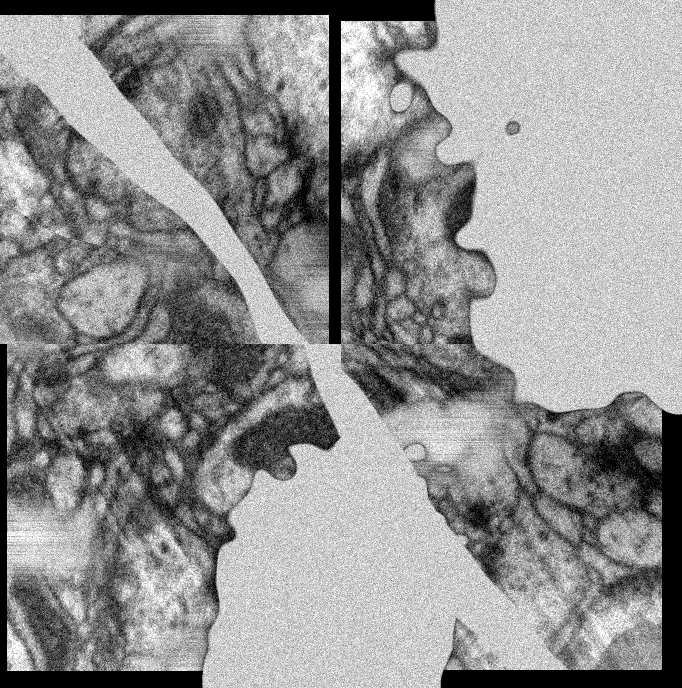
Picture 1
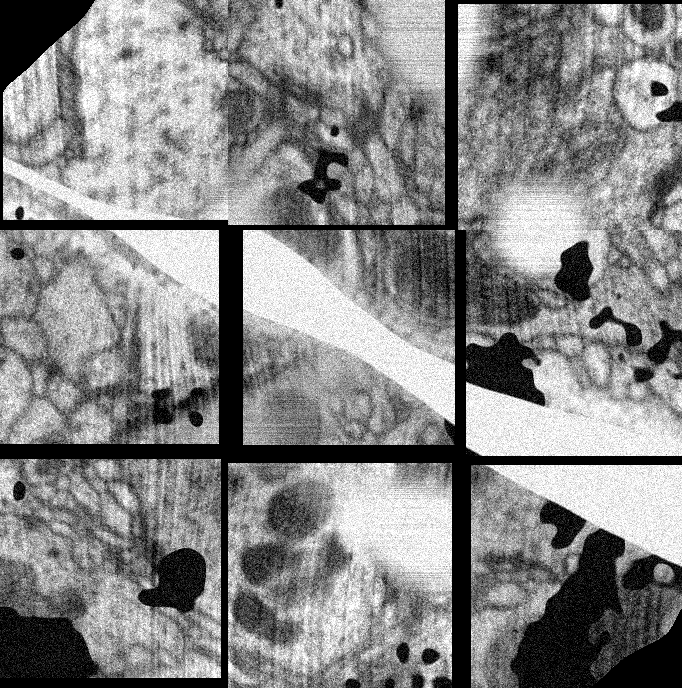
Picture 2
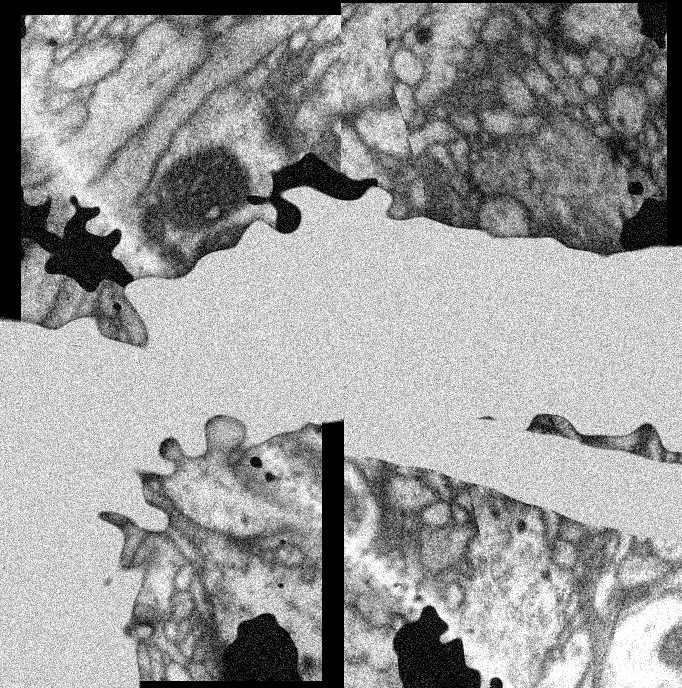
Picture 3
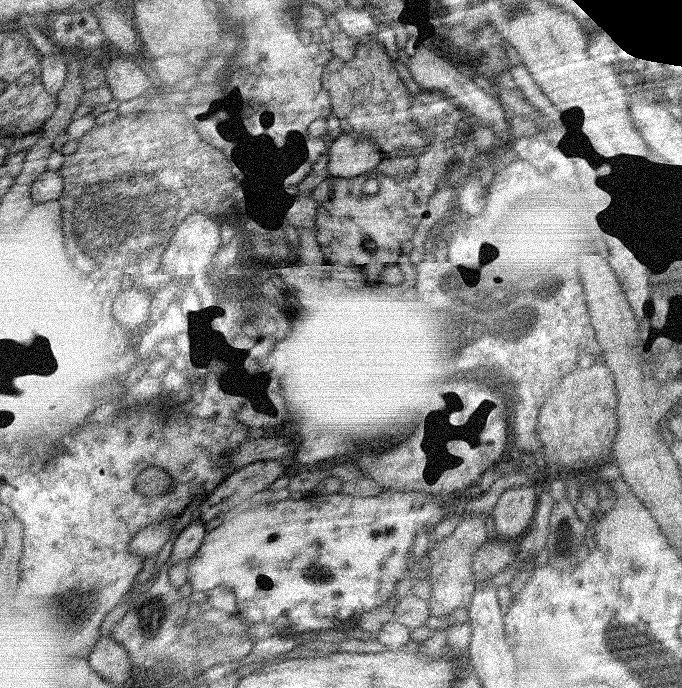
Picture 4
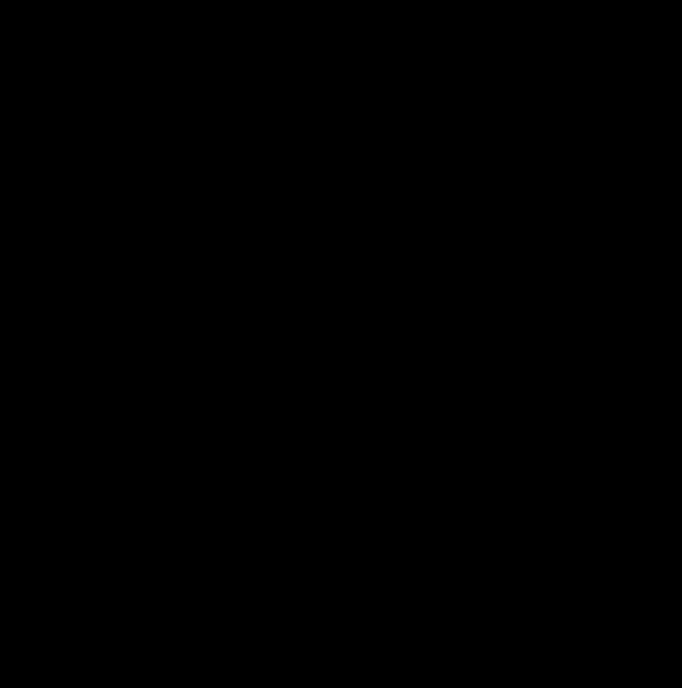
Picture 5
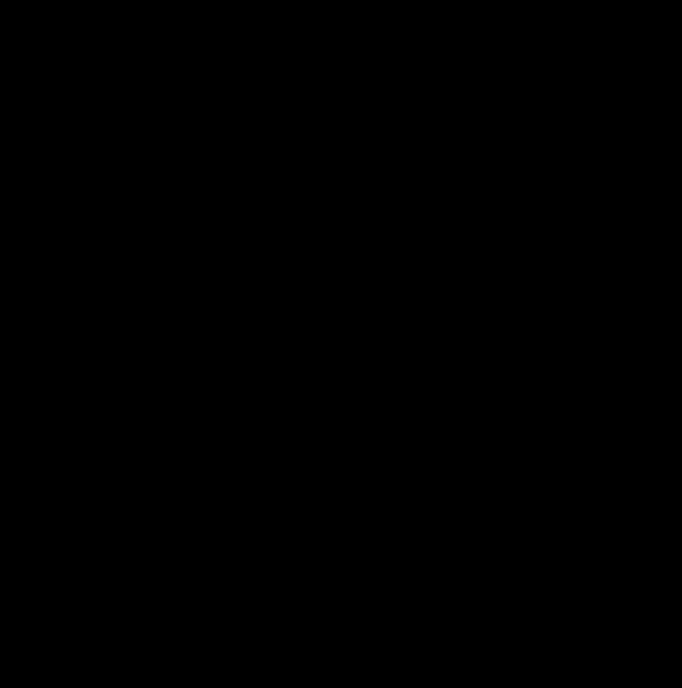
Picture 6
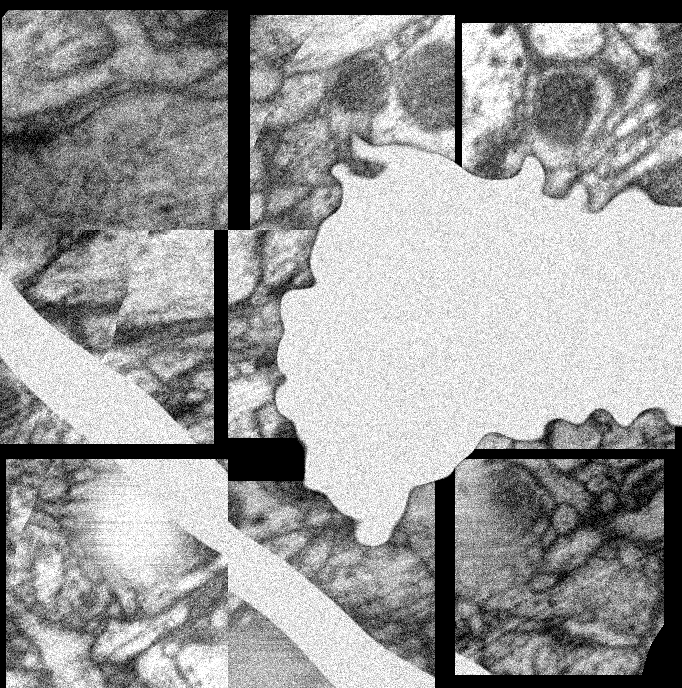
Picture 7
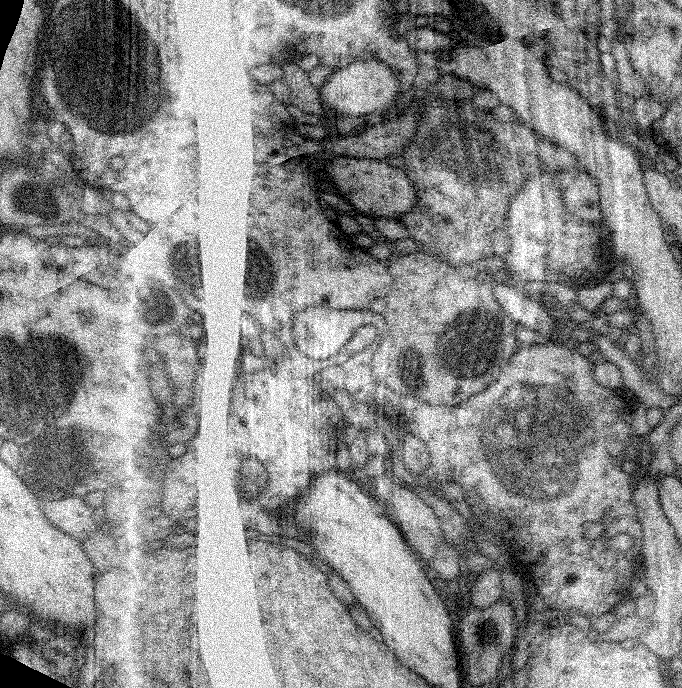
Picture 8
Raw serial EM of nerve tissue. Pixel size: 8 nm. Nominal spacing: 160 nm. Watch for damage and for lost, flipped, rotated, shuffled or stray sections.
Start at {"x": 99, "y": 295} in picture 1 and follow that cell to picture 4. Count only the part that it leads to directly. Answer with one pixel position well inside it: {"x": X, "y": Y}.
{"x": 186, "y": 255}

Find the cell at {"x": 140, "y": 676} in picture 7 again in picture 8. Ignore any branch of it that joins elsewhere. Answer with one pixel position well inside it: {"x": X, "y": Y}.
{"x": 667, "y": 574}

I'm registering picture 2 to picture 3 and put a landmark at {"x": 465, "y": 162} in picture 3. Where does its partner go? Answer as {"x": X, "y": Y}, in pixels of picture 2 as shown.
{"x": 545, "y": 290}

